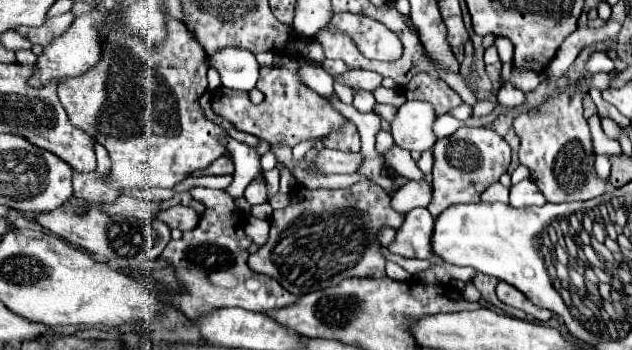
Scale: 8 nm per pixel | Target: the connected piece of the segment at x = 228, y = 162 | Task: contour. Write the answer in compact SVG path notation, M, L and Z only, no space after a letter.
M221 156L213 162L205 170L199 170L191 174L191 176L201 177L201 176L221 176L226 174L233 174L234 172L234 163L231 158L227 156Z

